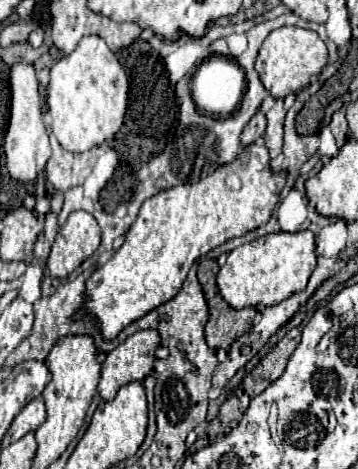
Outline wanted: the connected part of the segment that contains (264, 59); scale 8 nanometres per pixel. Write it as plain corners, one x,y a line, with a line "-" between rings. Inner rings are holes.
280,27
274,29
262,43
256,59
256,71
260,75
262,85
276,99
284,99
290,93
298,93
310,85
314,75
328,63
328,49
316,31
302,27

